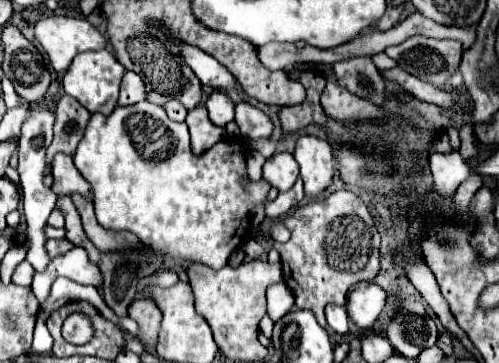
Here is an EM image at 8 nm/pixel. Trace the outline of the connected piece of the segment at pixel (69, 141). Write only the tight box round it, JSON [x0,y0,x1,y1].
[46,93,90,165]

